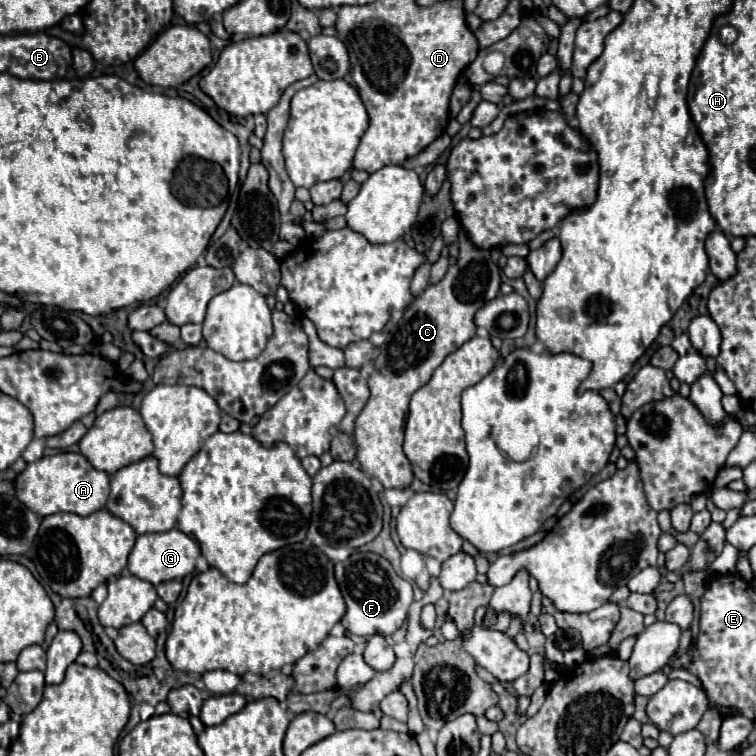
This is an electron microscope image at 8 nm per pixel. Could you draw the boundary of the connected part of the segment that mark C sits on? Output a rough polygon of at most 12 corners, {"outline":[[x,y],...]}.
{"outline":[[459,227],[459,257],[405,309],[355,421],[361,469],[413,479],[411,395],[475,337],[499,267]]}

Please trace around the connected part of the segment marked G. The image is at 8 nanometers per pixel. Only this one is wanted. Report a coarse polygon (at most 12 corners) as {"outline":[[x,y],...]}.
{"outline":[[179,529],[145,533],[127,569],[153,585],[195,571],[199,543]]}

